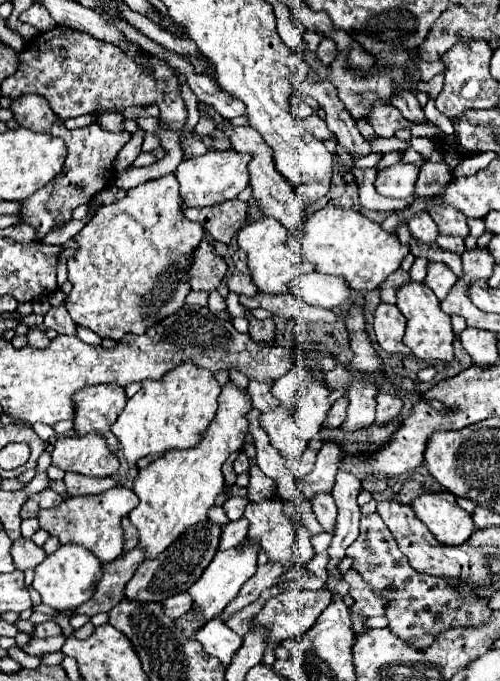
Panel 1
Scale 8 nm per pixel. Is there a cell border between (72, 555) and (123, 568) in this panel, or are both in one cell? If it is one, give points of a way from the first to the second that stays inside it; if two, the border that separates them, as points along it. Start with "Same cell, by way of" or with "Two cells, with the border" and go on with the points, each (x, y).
Two cells, with the border (75, 611), (77, 608), (82, 607), (83, 604), (86, 604), (94, 596), (99, 580), (101, 580), (102, 578), (102, 565)

